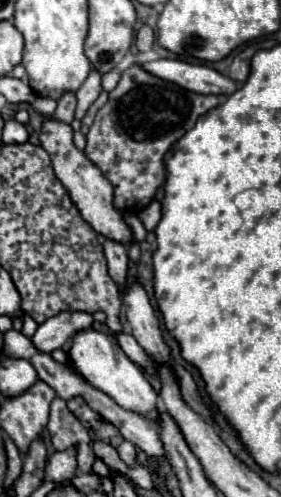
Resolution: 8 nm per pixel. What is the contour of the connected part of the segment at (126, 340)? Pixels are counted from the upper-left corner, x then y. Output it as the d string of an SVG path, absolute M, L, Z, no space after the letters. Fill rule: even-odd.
M122 332L122 334L118 334L118 344L120 344L120 348L126 352L126 356L132 362L136 362L138 366L148 368L150 374L156 374L156 366L152 366L152 360L144 354L144 350L140 350L140 344L136 342L136 338L132 338L130 334Z

